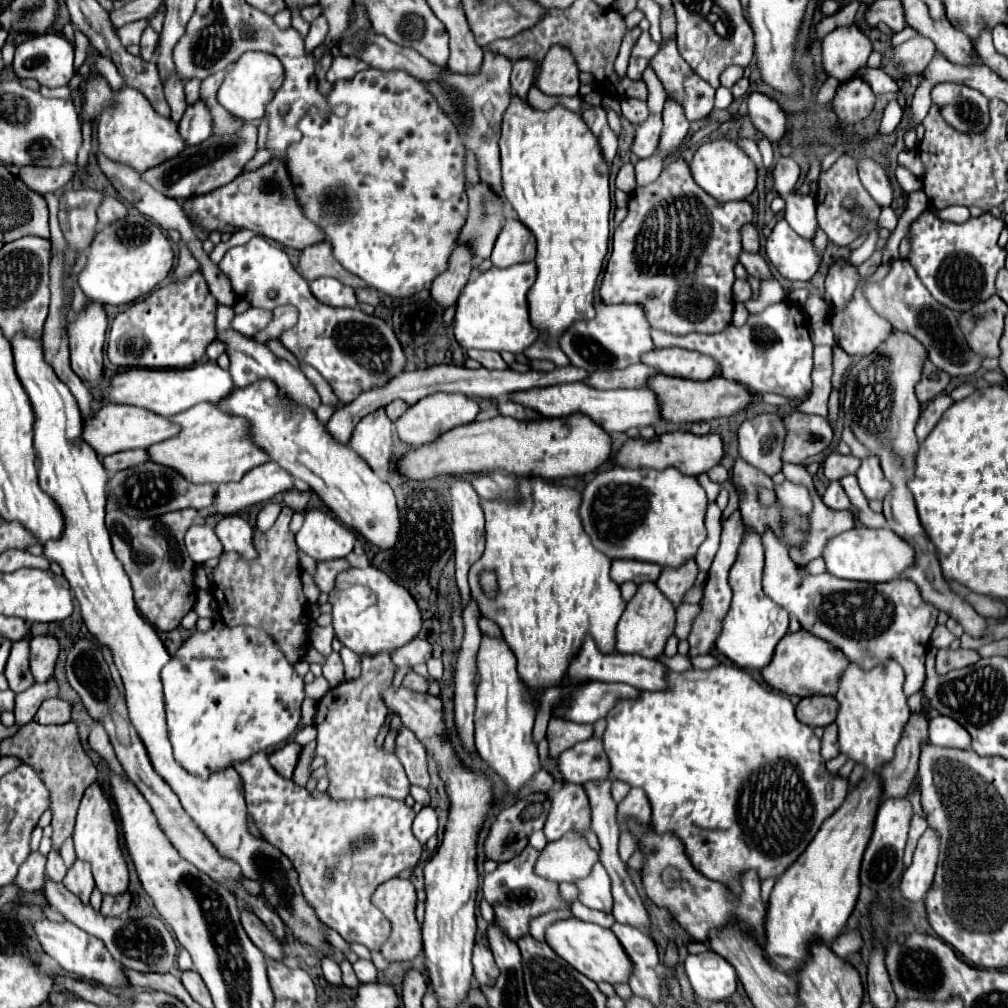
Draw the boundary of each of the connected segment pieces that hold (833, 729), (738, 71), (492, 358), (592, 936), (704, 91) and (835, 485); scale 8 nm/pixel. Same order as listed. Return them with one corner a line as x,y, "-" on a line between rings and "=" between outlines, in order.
831,723
825,727
825,735
821,739
821,747
823,747
823,759
829,761
833,757
839,755
839,743
837,743
837,725
=
729,67
729,69
721,75
721,85
731,89
741,77
743,77
743,69
741,69
741,67
=
469,349
467,351
467,355
469,357
473,357
473,359
477,359
483,367
487,367
487,369
511,369
505,361
503,361
503,357
499,355
499,353
495,353
495,351
479,351
479,349
=
567,919
557,921
547,929
547,943
553,947
553,951
563,957
569,965
573,965
579,973
593,979
595,983
607,981
611,985
629,983
631,977
631,959
627,959
627,953
623,951
623,945
615,937
611,929
599,927
595,923
579,921
579,919
=
675,39
661,41
661,49
651,59
651,67
667,93
685,107
689,121
699,121
711,113
715,89
691,71
687,61
679,55
=
833,481
833,483
827,487
827,491
825,491
825,495
823,495
823,503
825,503
829,509
837,509
837,511
851,507
851,503
849,503
843,487
839,485
839,481

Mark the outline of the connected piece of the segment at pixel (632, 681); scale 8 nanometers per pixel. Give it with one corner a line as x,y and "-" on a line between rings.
591,637
585,639
577,657
571,661
567,675
571,675
571,679
575,679
575,681
581,681
581,679
587,679
587,681
621,681
621,683
633,685
639,691
667,689
667,665
665,663
661,663
659,659
645,659
639,655
621,655
621,653
605,655
595,647

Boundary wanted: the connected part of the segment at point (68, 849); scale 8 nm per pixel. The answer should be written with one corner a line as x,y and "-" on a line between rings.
69,837
69,839
63,843
61,857
63,857
63,861
65,861
65,865
67,865
67,867
71,867
71,865
73,865
73,861
75,861
75,847
73,847
73,837

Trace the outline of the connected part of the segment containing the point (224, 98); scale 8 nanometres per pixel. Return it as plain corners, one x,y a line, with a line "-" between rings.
247,51
239,57
235,69
227,75
223,85
219,87
217,99
235,117
243,121
255,121
265,115
265,107
273,99
275,91
283,85
283,79
285,79
285,71
275,55
263,51

